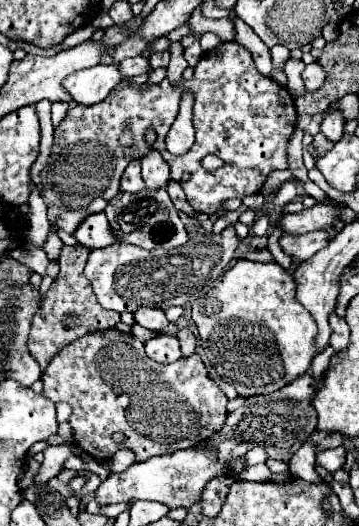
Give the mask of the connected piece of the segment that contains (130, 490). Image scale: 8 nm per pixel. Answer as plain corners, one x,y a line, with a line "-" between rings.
178,450
168,456
154,456
152,460
132,464
122,474
110,474
100,488
96,490
96,502
100,506
116,504
116,502
132,502
132,500
158,500
166,506
182,506
190,508
194,502
200,500
200,492
204,490
210,478
228,474
228,464
216,462
216,454
212,450

